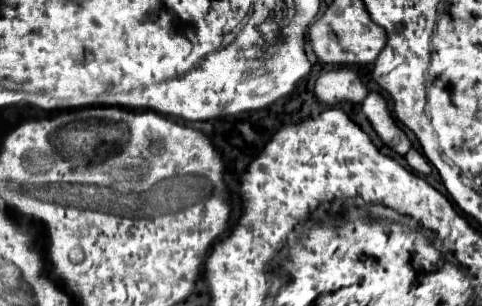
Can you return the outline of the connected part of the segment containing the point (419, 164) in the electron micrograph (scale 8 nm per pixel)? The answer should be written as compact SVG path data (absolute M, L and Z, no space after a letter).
M412 148L412 150L406 154L406 160L408 160L408 164L410 164L416 172L430 174L430 164L428 164L428 160L422 156L422 152L420 152L420 150Z

